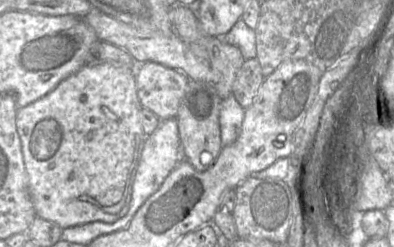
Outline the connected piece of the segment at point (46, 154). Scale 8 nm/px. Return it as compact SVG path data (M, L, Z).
M109 63L85 64L42 98L18 108L16 126L38 217L66 229L94 221L112 223L127 213L132 182L148 137L142 127L141 109L135 68Z

